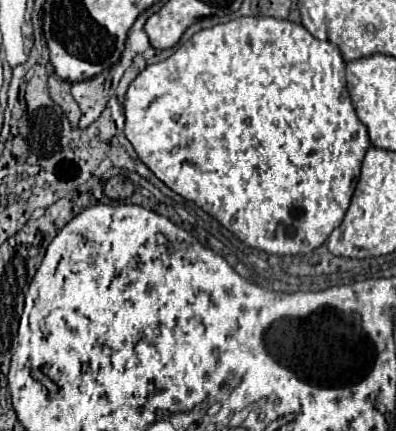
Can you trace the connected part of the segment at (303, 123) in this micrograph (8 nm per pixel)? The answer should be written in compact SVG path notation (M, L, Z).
M243 16L213 28L195 32L177 52L167 60L161 60L153 66L147 66L127 90L125 102L125 136L133 144L137 156L143 164L173 192L185 200L195 202L209 216L219 220L229 232L233 232L243 244L263 250L275 256L287 254L307 254L309 250L319 248L329 234L343 222L343 216L349 208L355 184L359 180L361 162L369 150L367 128L357 118L357 112L351 104L347 82L345 82L345 62L339 54L339 48L331 42L317 40L301 24L289 20L277 20L267 16Z

